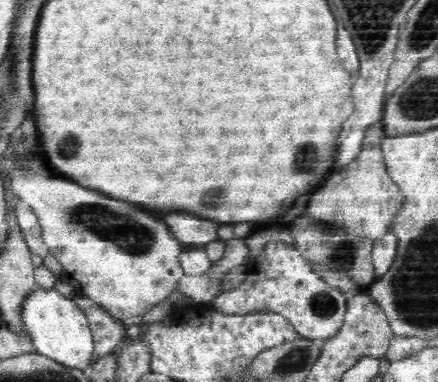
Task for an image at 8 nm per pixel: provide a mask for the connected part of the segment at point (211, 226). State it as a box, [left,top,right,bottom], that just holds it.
[163,213,219,247]

